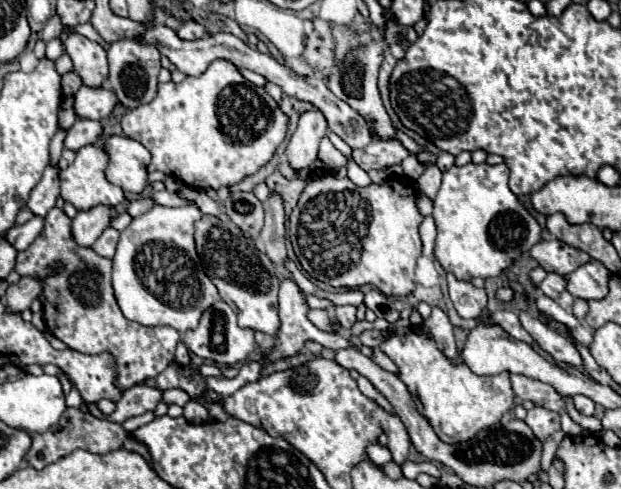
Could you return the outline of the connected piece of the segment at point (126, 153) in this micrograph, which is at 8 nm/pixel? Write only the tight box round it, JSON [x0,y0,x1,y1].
[106,137,150,195]

